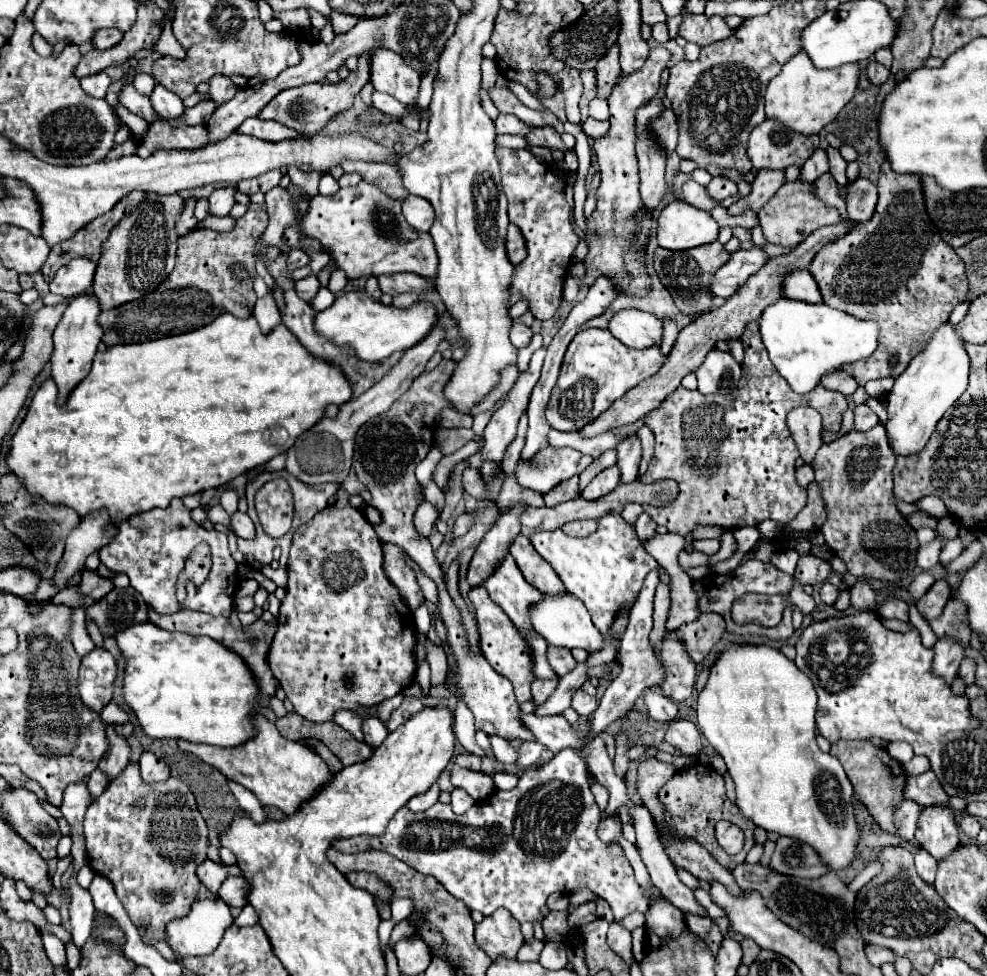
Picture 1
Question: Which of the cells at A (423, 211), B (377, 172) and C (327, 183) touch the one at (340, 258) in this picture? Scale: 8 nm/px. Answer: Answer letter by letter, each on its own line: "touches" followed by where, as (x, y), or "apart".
A: touches (408, 222)
B: touches (382, 190)
C: touches (329, 195)

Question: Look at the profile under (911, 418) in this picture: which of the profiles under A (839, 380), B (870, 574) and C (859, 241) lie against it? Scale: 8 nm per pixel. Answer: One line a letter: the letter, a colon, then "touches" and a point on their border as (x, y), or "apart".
A: apart
B: touches (888, 440)
C: touches (922, 349)

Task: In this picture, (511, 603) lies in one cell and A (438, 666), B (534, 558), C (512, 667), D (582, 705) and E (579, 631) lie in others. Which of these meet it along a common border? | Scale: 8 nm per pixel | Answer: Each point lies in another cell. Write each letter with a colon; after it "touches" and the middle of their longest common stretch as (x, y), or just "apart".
A: apart
B: touches (524, 576)
C: touches (499, 607)
D: apart
E: touches (528, 613)

